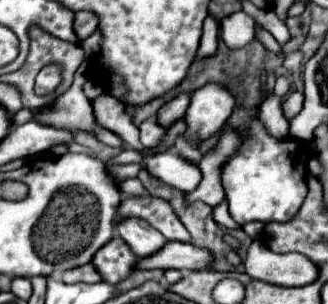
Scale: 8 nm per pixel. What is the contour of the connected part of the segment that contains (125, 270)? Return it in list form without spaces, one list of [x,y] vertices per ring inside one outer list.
[[[114,237],[94,255],[92,263],[96,265],[106,283],[116,285],[136,271],[138,257],[130,251],[130,247],[126,245],[126,241],[122,241],[122,237]]]

